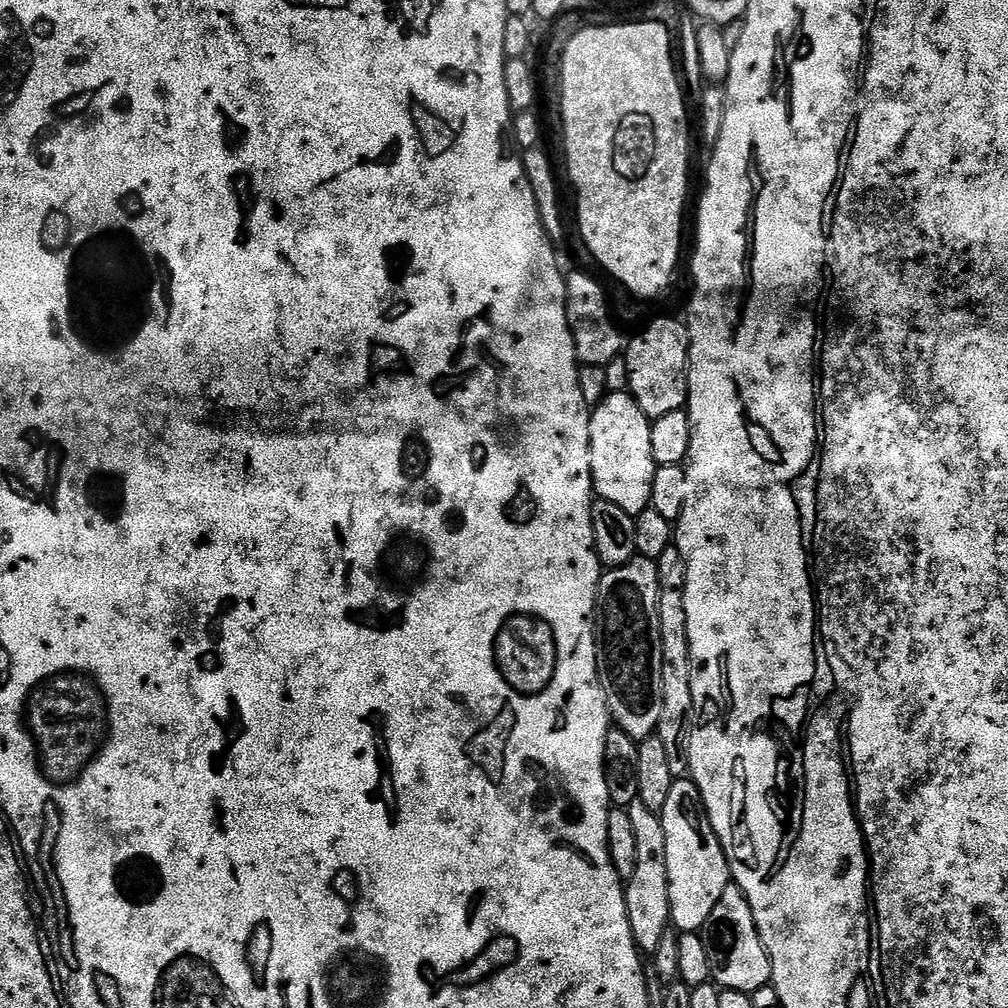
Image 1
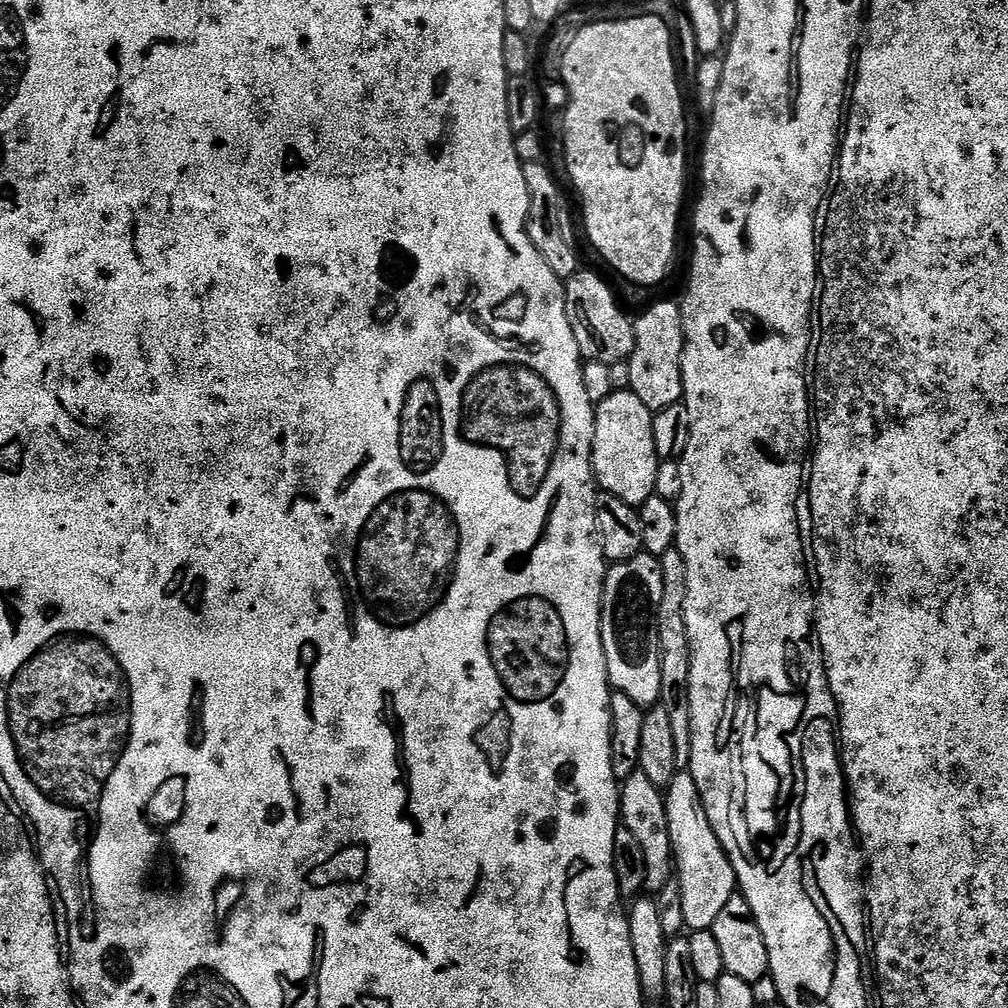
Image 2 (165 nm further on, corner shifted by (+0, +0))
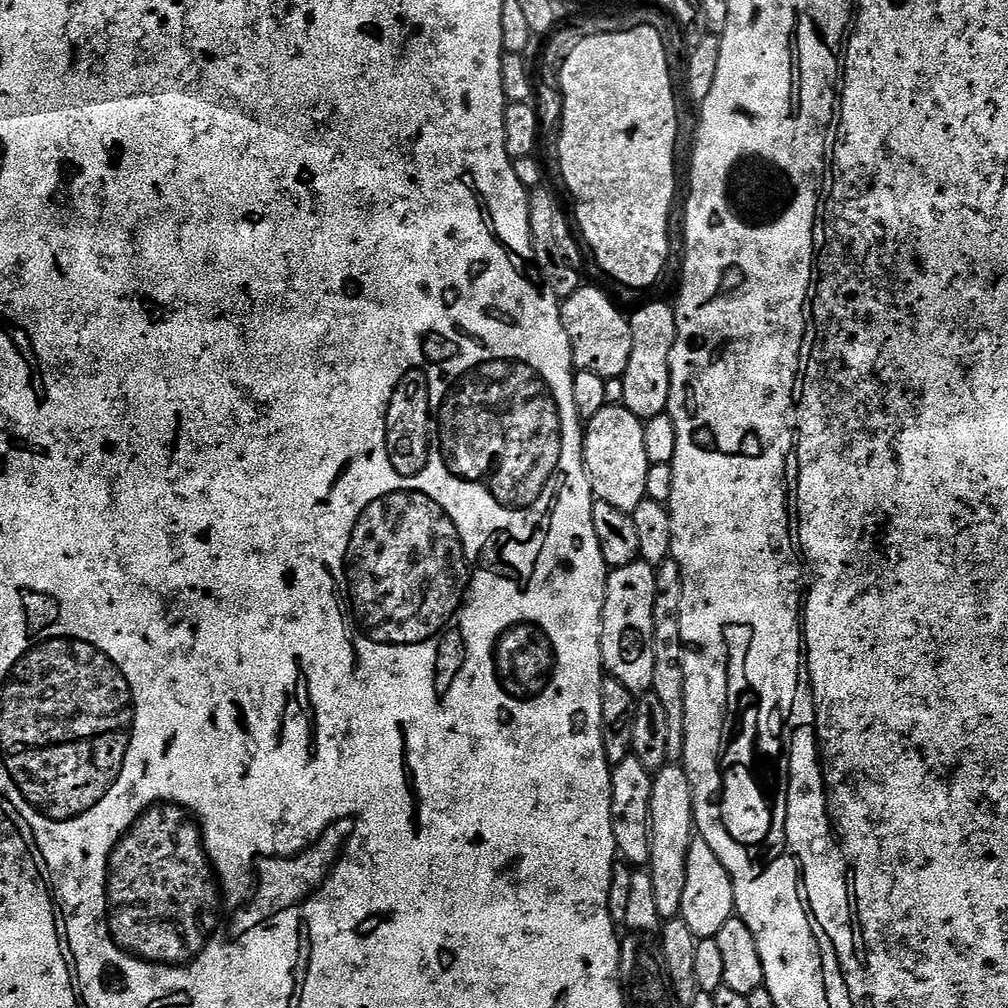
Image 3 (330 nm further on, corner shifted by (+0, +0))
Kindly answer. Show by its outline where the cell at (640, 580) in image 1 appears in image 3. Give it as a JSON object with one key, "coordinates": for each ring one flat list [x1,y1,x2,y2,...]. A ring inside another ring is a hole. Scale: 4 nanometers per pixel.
{"coordinates":[[637,558,608,573,608,593,604,603,604,625,600,627,600,645,604,667,611,679,620,680,633,694,643,694,652,687,654,678,654,602,656,601,656,568]]}

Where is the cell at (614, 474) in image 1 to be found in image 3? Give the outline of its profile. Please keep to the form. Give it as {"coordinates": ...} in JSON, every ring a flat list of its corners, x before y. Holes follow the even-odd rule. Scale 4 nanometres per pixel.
{"coordinates":[[607,403,598,414,587,421,584,434,584,465,594,485,596,500,605,500,612,506,631,513,648,495,646,478,648,459,648,433,641,417,633,414,623,403]]}

